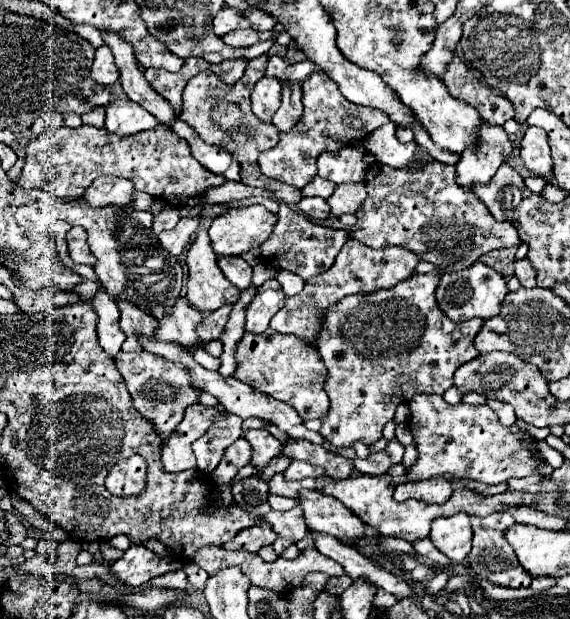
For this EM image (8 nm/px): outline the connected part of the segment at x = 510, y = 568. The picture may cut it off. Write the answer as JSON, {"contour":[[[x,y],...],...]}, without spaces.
{"contour":[[[500,512],[500,514],[490,514],[490,516],[484,516],[484,518],[470,518],[470,522],[472,522],[472,530],[474,530],[472,552],[468,554],[470,570],[474,574],[478,574],[480,578],[486,578],[488,582],[498,584],[498,586],[506,586],[506,588],[520,588],[520,586],[526,588],[526,586],[530,586],[532,576],[526,574],[524,568],[520,568],[512,546],[504,538],[506,530],[514,524],[514,518],[506,512]]]}

